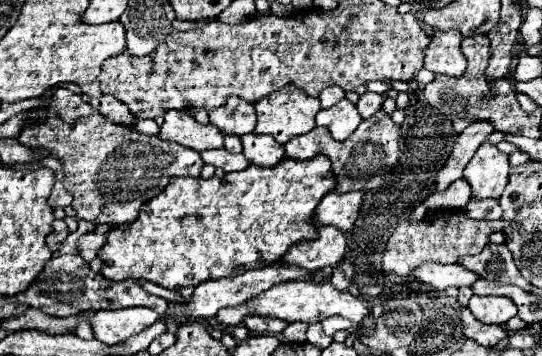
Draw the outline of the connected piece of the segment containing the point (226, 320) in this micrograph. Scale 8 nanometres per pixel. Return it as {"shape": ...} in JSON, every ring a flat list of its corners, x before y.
{"shape":[[287,281,287,283,281,283,277,287,271,287,269,291,261,293,259,297,253,297,253,299,241,303,237,307,223,307,217,313,215,319,217,319,219,325,239,325,243,321,243,317,253,315,253,311,257,315,279,317,279,319,285,319,289,323,303,321,303,323,309,323,309,325,311,323,321,323,323,319,333,317,333,315,341,315,341,317,353,321,355,325,361,325,363,317,367,317,371,313,371,307,365,299,351,295,349,291,339,291,331,283,315,285,315,283,309,283,309,281]]}

